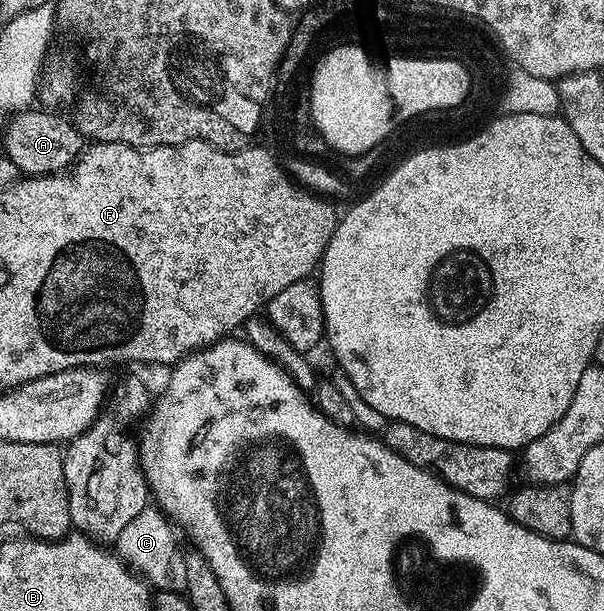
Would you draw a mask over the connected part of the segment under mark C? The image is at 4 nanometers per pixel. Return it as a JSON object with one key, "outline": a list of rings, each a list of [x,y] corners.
{"outline":[[[148,504],[120,532],[116,543],[116,553],[131,570],[142,575],[155,591],[185,591],[188,572],[184,564],[183,547],[178,547],[175,527],[157,505]]]}

